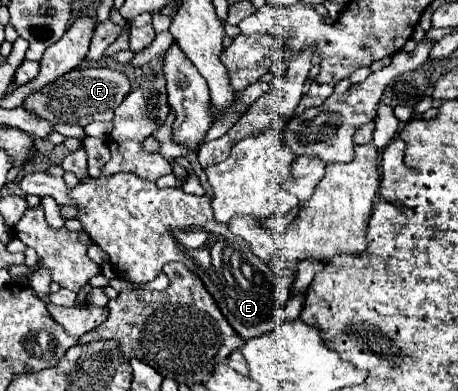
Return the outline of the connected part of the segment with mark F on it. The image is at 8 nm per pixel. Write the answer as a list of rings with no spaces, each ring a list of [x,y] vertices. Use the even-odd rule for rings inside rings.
[[[75,68],[49,86],[33,92],[23,108],[35,112],[37,116],[49,120],[49,124],[79,124],[87,126],[93,120],[113,120],[115,108],[131,92],[131,82],[127,74],[111,68]]]

